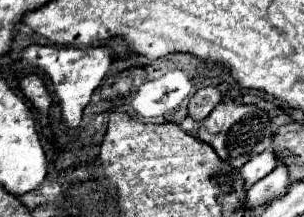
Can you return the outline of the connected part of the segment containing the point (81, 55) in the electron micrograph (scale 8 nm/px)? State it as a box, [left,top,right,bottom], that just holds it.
[19,45,113,127]

